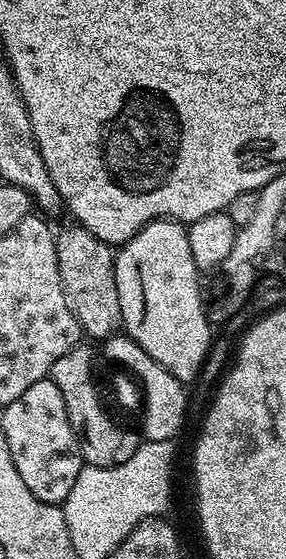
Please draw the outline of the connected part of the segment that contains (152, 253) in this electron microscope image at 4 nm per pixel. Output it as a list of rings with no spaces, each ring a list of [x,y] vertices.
[[[152,220],[147,226],[140,228],[128,242],[116,249],[114,272],[115,286],[118,287],[119,304],[122,307],[124,335],[130,336],[136,344],[143,346],[143,350],[147,350],[147,354],[151,354],[151,358],[155,358],[155,362],[159,362],[159,366],[163,366],[163,370],[167,370],[179,383],[186,386],[192,385],[192,380],[196,381],[200,377],[202,368],[205,367],[205,358],[209,355],[211,347],[211,335],[209,336],[209,320],[205,317],[205,304],[201,301],[201,284],[197,281],[199,269],[195,266],[195,258],[191,258],[191,242],[189,241],[186,225],[175,220]]]

